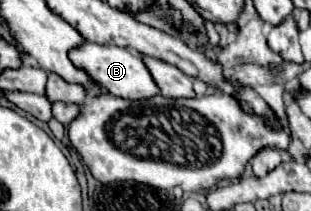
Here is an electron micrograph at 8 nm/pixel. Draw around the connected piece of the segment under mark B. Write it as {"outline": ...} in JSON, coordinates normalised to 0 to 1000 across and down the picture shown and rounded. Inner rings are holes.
{"outline":[[[267,199],[260,218],[222,237],[222,275],[241,322],[273,332],[280,360],[318,417],[350,436],[357,455],[402,464],[402,474],[460,474],[460,464],[486,464],[486,455],[511,445],[511,417],[498,408],[479,332],[466,322],[460,284],[447,265],[434,265],[428,237],[383,227],[383,218],[318,218],[299,199]]]}

